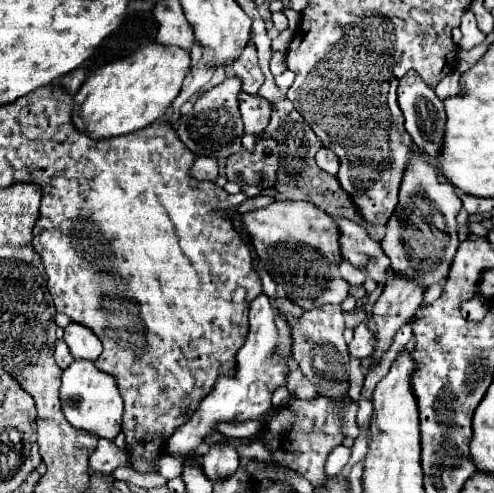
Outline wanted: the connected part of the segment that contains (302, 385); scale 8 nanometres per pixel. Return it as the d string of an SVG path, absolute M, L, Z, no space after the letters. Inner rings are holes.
M291 368L291 372L289 372L287 390L293 394L293 398L299 398L299 400L315 400L315 398L319 398L317 388L303 374L299 374L297 368Z

